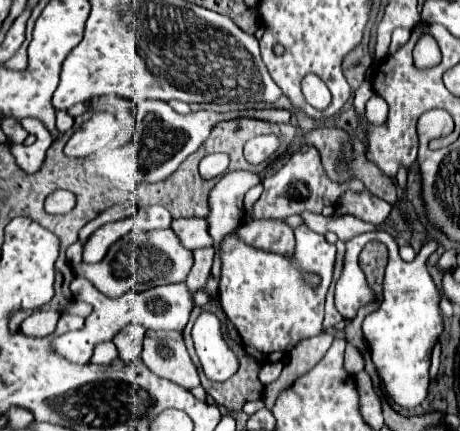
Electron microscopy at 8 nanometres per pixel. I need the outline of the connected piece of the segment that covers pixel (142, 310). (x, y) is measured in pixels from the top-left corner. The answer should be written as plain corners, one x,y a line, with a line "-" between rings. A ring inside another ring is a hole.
80,276
74,278
74,282
70,284
70,290
74,292
74,298
84,298
84,302
90,302
94,306
94,310
86,318
86,326
82,330
68,332
68,334
56,338
54,340
54,350
58,350
58,354
68,358
70,362
78,362
78,364
90,362
92,350
98,342
112,340
116,332
120,332
124,326
128,326
132,322
142,324
148,330
176,330
176,332
182,332
184,326
188,324
190,310
194,308
194,298
192,298
192,292
188,290
186,282
176,282
176,284
154,288
154,296
156,296
154,304
150,302
150,290
148,292
128,292
126,296
122,296
118,300
110,300
110,298
102,296
88,280
80,278

